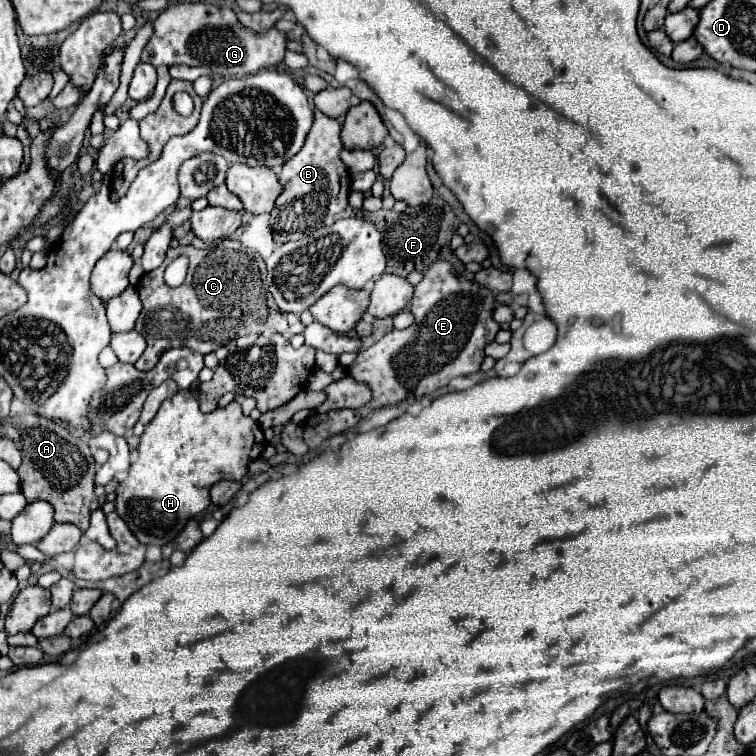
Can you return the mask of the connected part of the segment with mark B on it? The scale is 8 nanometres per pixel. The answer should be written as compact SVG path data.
M316 111L314 125L308 133L304 147L284 165L280 173L280 183L284 185L284 191L278 197L270 219L276 231L278 245L308 235L310 231L322 227L328 217L334 217L348 207L350 173L340 159L340 127L342 123L338 119L330 119Z

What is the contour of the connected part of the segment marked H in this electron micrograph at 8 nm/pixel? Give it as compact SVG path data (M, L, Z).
M178 391L166 399L156 417L146 425L138 443L138 459L130 465L128 477L116 489L116 511L128 523L130 531L144 545L166 545L186 525L188 519L202 513L210 505L210 487L220 479L242 479L248 471L248 463L262 455L266 441L258 423L242 413L236 401L226 407L218 407L210 413L202 413L198 399L190 391Z

